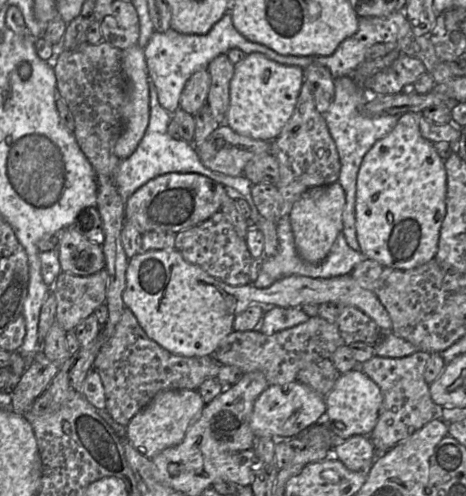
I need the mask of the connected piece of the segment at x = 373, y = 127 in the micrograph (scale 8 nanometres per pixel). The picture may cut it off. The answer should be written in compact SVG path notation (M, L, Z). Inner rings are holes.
M350 76L334 79L334 98L323 113L330 135L336 145L340 160L338 183L345 191L345 207L343 211L343 233L350 248L359 252L360 246L356 237L355 201L358 170L365 154L381 138L388 135L397 125L401 115L367 117L362 114L363 106L369 102L370 94L358 87Z

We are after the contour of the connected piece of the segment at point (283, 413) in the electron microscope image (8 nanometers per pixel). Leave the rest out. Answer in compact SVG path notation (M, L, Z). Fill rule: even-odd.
M295 381L286 385L270 385L254 402L250 427L256 438L289 440L306 428L324 420L325 412L325 397L305 384Z

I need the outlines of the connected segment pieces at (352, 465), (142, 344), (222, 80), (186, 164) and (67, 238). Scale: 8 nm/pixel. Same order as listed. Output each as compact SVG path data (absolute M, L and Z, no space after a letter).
M354 435L339 441L334 447L332 456L351 471L368 473L375 460L375 447L370 435Z
M127 307L110 339L100 349L93 365L100 374L106 408L119 424L127 427L130 420L162 390L197 390L209 378L216 378L221 364L215 356L185 357L174 355L152 341Z
M227 54L215 57L207 66L210 75L210 88L206 104L219 124L225 124L225 116L229 107L230 81L234 74L234 65Z
M149 78L150 115L145 134L139 142L134 153L121 160L114 183L120 196L126 201L136 190L148 181L168 173L190 173L203 175L217 183L225 186L225 189L232 188L237 191L241 198L246 199L250 207L254 207L252 199L253 184L245 177L232 177L206 168L200 161L195 150L194 143L188 143L183 139L175 140L167 132L168 124L172 120L169 114L159 103L155 85Z
M74 225L59 233L61 272L89 276L105 269L105 256L101 245L90 241Z

